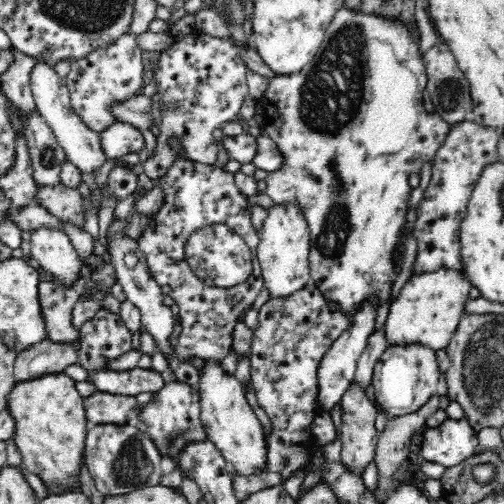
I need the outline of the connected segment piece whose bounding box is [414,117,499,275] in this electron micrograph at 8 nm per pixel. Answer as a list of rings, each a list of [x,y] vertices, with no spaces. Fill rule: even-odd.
[[[469,117],[462,122],[454,123],[452,129],[448,139],[436,152],[435,158],[431,162],[430,182],[424,191],[423,199],[418,204],[418,207],[420,207],[420,214],[418,214],[416,228],[414,228],[414,236],[417,244],[417,254],[414,262],[414,272],[416,275],[427,273],[428,271],[435,271],[440,267],[452,269],[464,268],[459,243],[461,222],[466,216],[467,204],[469,203],[471,192],[480,178],[482,169],[489,162],[499,158],[499,152],[497,150],[499,137],[496,130],[493,130],[493,128],[480,126]]]

